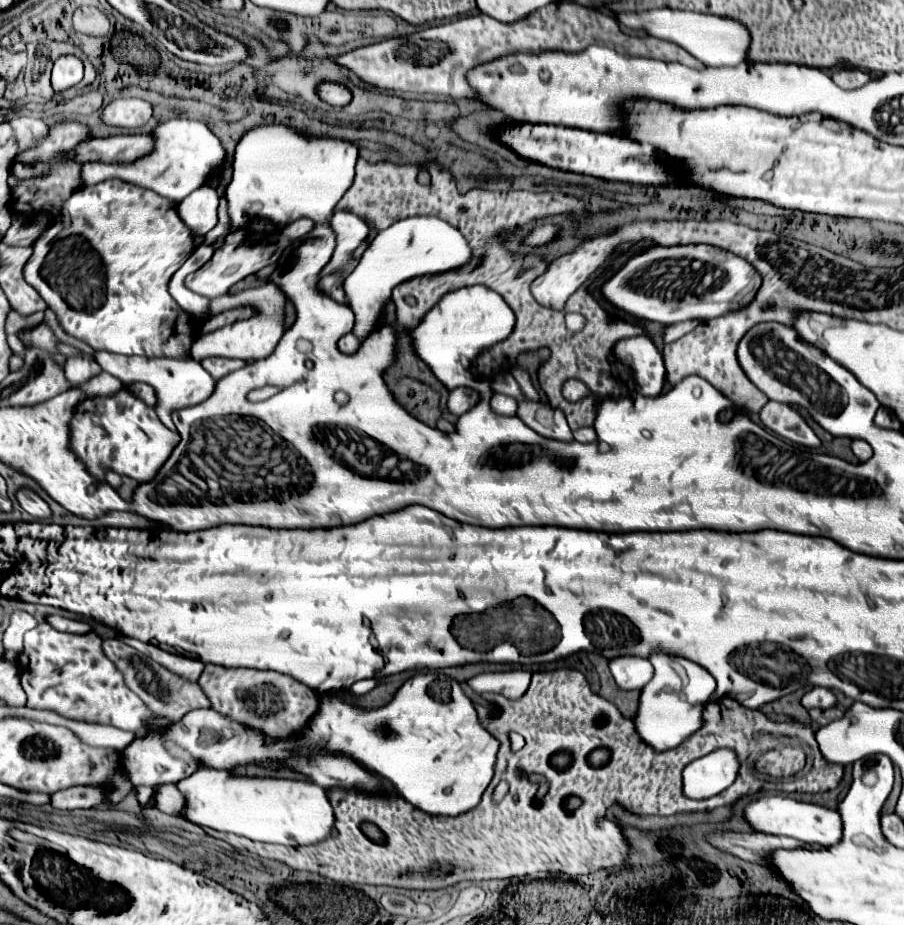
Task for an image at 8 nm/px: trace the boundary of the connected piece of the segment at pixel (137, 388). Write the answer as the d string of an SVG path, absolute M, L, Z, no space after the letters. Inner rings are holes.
M132 383L132 385L128 385L128 387L132 389L132 393L134 393L136 397L144 399L144 403L148 403L150 407L156 407L156 391L154 391L154 387L150 387L150 385L146 385L146 383Z

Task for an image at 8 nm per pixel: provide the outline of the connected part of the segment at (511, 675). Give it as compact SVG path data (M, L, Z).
M512 669L512 671L496 671L482 673L468 681L468 685L476 693L500 693L508 699L518 699L526 693L530 685L530 671Z

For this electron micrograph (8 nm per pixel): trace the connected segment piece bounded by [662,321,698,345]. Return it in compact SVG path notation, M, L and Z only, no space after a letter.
M684 321L684 323L676 323L676 325L666 325L662 331L662 341L664 345L668 345L674 339L680 339L682 335L690 333L694 327L698 325L698 321Z

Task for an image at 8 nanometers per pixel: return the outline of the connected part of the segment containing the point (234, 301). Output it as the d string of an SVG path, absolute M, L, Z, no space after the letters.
M266 283L262 287L256 289L246 289L234 295L224 295L218 299L210 301L210 307L222 307L222 309L232 309L232 307L240 307L242 303L252 303L252 307L256 307L256 317L248 319L248 321L236 321L232 325L226 325L218 331L212 331L208 335L198 337L192 343L192 359L202 361L204 357L230 357L230 359L266 359L268 355L272 355L272 351L276 349L282 333L284 333L284 303L286 297L284 293L274 285L274 283Z

